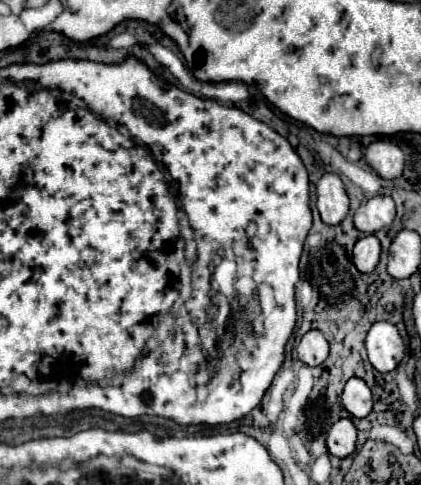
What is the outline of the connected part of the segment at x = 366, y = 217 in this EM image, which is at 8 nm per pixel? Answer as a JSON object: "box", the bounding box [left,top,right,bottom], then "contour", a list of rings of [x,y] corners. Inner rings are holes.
{"box":[354,196,396,234],"contour":[[[374,196],[356,210],[354,226],[364,234],[374,234],[390,226],[394,216],[396,216],[394,200],[390,196]]]}

